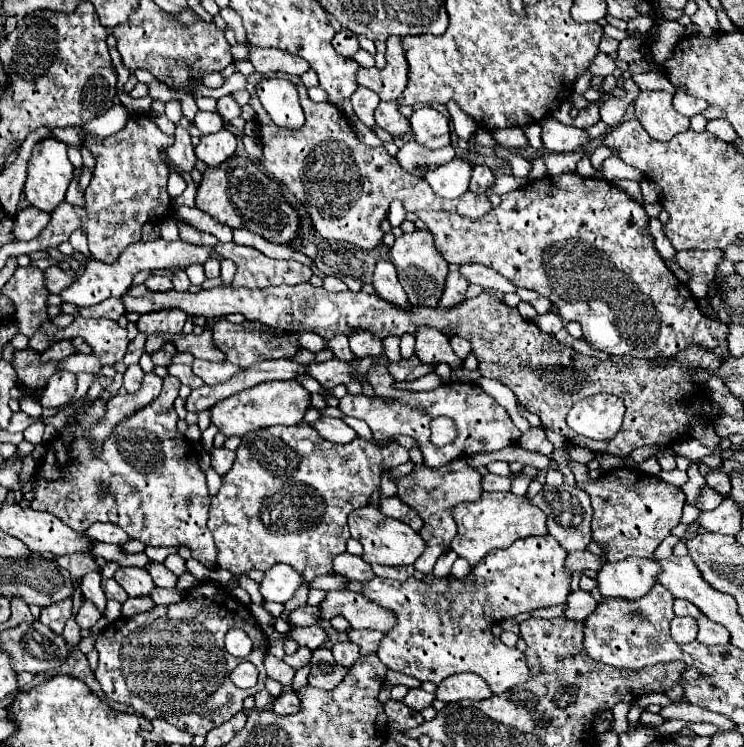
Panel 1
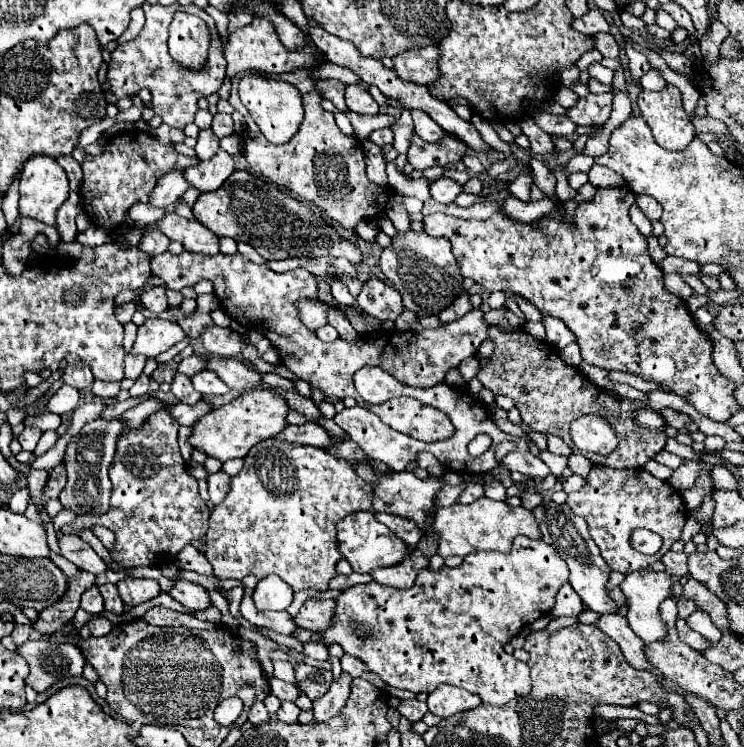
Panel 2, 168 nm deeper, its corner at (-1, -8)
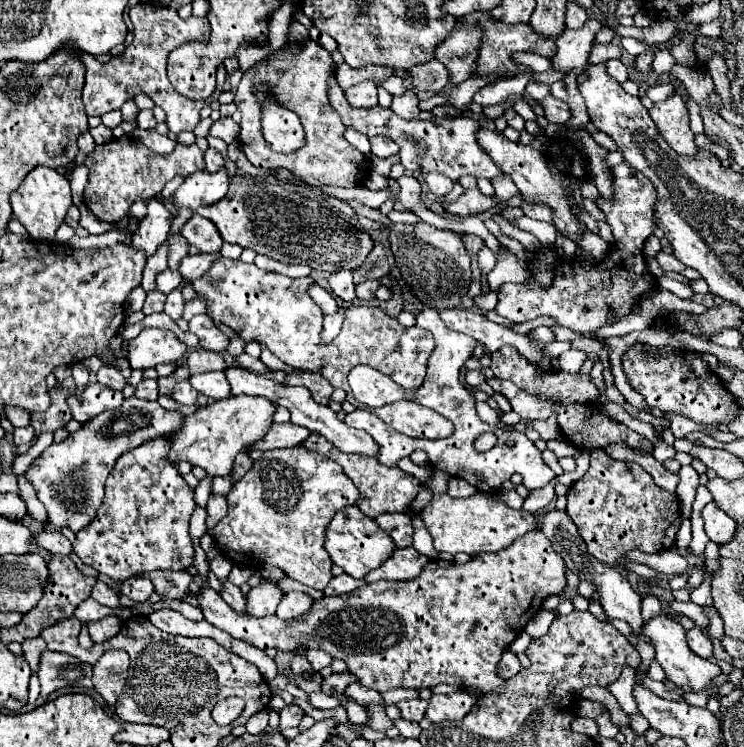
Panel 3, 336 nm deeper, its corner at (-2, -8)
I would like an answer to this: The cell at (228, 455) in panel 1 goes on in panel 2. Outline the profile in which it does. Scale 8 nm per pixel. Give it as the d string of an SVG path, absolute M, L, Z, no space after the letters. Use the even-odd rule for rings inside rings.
M217 472L217 474L211 474L211 476L207 478L207 482L209 482L209 498L211 498L211 502L213 502L215 506L221 504L223 498L227 496L227 492L229 492L229 482L231 482L231 478L229 478L225 472Z

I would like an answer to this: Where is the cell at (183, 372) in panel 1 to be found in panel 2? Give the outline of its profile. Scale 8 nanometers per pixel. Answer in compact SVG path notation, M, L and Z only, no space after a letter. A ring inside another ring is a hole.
M185 374L175 376L171 384L171 392L179 402L185 402L185 404L195 404L201 400L201 394L191 386L191 380Z

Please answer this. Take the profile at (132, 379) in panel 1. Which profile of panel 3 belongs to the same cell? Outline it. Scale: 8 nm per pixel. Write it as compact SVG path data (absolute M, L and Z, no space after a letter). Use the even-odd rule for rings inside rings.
M144 378L144 380L136 386L136 396L142 398L142 400L156 400L156 398L158 398L158 384L156 384L156 380Z

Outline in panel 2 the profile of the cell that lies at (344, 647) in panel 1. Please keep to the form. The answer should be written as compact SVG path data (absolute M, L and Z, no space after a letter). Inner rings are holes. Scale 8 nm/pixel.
M341 674L339 680L333 680L327 694L323 694L321 698L317 698L313 702L313 720L315 722L327 722L335 714L339 714L347 702L347 698L349 698L349 688L351 688L351 676L349 674Z

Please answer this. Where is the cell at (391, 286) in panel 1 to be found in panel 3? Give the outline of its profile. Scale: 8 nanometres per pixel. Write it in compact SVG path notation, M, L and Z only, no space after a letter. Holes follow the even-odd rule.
M366 280L366 282L362 282L362 284L356 286L356 296L360 300L374 300L378 288L380 288L378 280Z

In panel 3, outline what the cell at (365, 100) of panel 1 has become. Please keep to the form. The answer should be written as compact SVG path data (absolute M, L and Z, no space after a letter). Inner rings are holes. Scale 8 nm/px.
M370 80L348 88L344 94L346 94L346 100L350 102L350 106L354 106L354 108L374 108L374 106L378 106L378 90L376 90L374 82L370 82Z

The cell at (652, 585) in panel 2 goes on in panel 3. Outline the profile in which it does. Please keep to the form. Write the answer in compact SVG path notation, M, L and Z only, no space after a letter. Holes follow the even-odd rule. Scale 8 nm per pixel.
M658 614L650 620L644 622L642 628L644 636L650 640L650 646L656 650L656 660L660 662L660 666L666 672L666 678L672 680L682 692L690 692L690 690L700 690L706 686L712 686L712 678L720 674L720 666L714 662L708 662L704 658L698 658L686 644L686 632L682 628L682 624L678 624L674 618L666 616L666 614Z

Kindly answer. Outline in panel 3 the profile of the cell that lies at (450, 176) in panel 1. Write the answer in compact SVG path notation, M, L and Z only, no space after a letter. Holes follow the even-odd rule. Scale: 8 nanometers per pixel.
M428 174L422 178L428 186L428 190L434 194L434 196L446 196L452 188L454 188L454 182L450 178L446 178L444 174Z

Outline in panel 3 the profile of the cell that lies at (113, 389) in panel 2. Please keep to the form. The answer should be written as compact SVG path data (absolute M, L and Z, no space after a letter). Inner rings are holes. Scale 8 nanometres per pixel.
M102 366L96 374L98 382L112 388L112 390L122 390L126 386L126 378L122 376L122 372L118 368L110 368L110 366Z

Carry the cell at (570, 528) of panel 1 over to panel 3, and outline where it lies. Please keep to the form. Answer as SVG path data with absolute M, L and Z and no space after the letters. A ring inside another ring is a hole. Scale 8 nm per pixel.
M550 510L542 516L542 528L540 528L546 538L552 542L552 548L554 552L566 562L566 566L578 574L580 582L590 582L596 586L596 594L600 596L600 606L604 608L606 616L608 618L620 618L620 620L626 620L632 630L642 630L642 616L640 616L640 594L636 594L632 590L632 586L628 584L628 580L612 566L606 566L602 562L598 562L594 556L588 554L588 548L586 548L586 542L582 540L582 536L578 534L578 528L574 524L574 520L564 512L564 510Z

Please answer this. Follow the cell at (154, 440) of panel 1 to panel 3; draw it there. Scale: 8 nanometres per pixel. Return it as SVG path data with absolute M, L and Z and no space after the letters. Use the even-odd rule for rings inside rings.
M158 436L142 446L122 454L110 472L105 484L105 496L102 506L96 512L96 518L80 530L72 543L73 552L80 560L98 572L110 576L116 582L122 582L138 572L146 570L186 570L192 566L192 538L188 534L190 516L196 508L194 488L190 488L176 466L168 460L170 438Z

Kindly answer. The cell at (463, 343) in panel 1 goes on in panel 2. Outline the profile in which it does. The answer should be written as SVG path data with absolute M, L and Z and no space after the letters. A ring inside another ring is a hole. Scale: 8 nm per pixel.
M467 358L467 360L459 366L459 370L461 370L463 378L469 382L471 378L475 378L475 376L477 376L477 372L479 372L479 362L477 362L475 358Z

